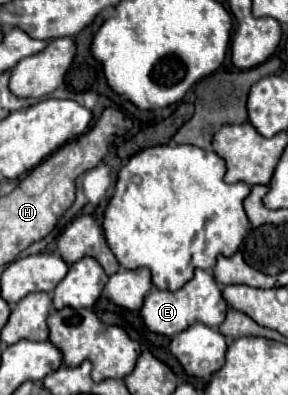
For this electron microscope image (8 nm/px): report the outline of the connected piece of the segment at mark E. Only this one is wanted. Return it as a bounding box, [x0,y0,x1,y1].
[140,268,228,336]

